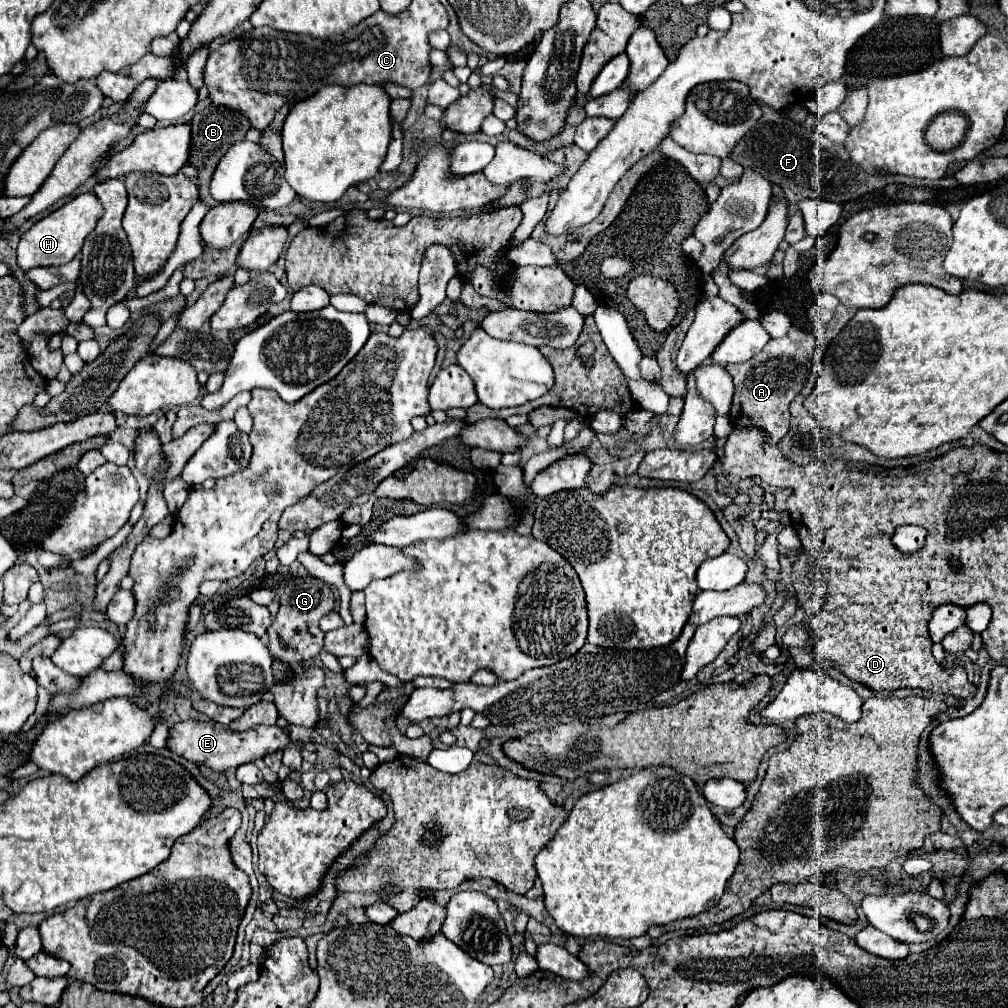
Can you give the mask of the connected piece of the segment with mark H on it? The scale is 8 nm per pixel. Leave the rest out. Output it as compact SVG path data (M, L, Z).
M89 191L89 193L75 197L67 205L59 207L57 211L49 213L39 223L35 223L27 233L21 235L17 263L25 271L31 267L49 267L49 265L69 263L81 251L85 237L93 231L93 227L101 219L101 211L103 211L101 201L97 199L97 195L93 195L93 191Z

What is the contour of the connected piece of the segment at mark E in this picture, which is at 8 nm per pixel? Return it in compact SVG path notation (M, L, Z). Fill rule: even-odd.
M181 721L171 727L167 747L185 759L197 763L197 765L209 765L215 771L227 771L231 767L239 767L243 763L261 759L269 753L275 753L279 749L285 749L291 741L289 729L277 727L277 725L261 725L253 727L249 731L235 731L227 725L219 725L213 721Z

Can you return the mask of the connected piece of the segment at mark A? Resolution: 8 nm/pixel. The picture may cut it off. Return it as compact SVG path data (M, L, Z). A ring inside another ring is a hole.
M791 327L781 339L771 339L761 353L745 363L727 365L725 369L733 375L735 397L731 405L733 425L761 427L769 435L769 443L777 443L789 431L789 405L801 393L813 365L817 349L817 337L811 331ZM749 417L749 419L741 419Z

